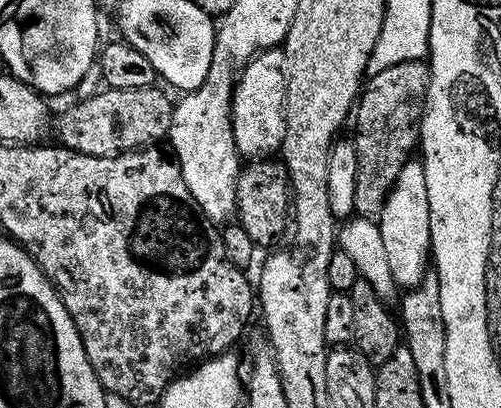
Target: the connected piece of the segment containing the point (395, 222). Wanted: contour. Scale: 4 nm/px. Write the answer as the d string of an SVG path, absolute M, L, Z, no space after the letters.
M411 160L403 164L403 172L399 172L381 209L379 225L383 232L383 245L389 258L391 276L395 276L398 287L417 286L431 268L431 212L427 204L424 161Z

